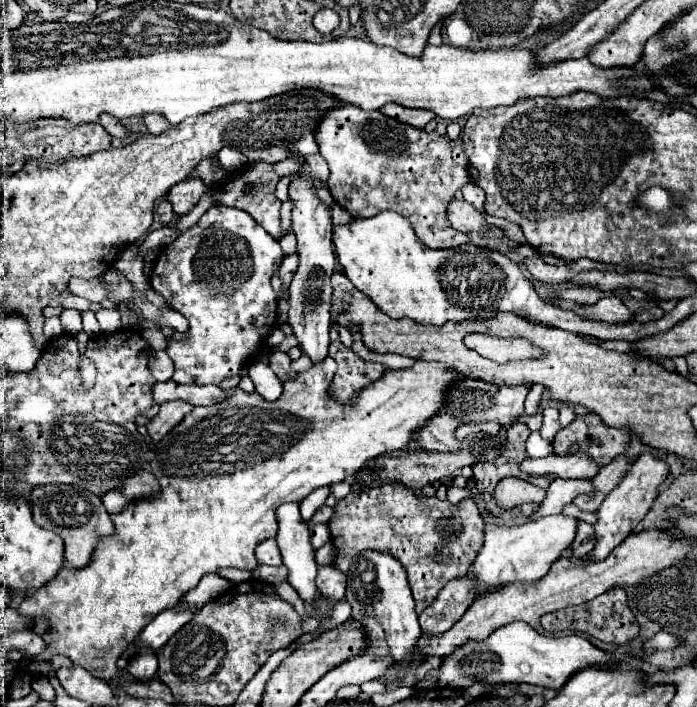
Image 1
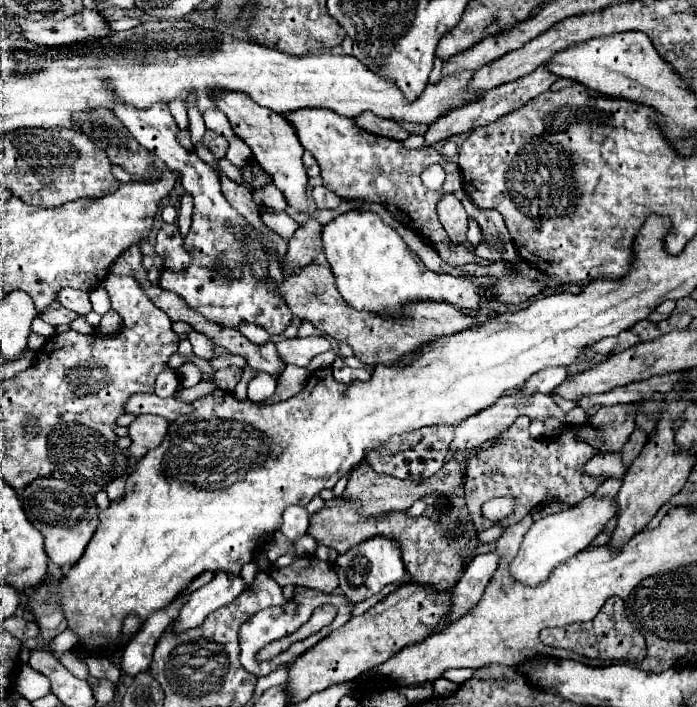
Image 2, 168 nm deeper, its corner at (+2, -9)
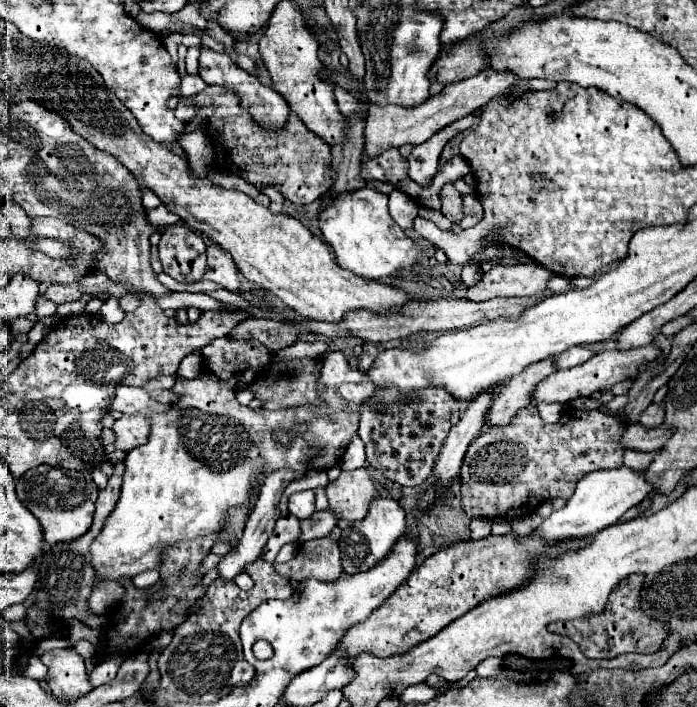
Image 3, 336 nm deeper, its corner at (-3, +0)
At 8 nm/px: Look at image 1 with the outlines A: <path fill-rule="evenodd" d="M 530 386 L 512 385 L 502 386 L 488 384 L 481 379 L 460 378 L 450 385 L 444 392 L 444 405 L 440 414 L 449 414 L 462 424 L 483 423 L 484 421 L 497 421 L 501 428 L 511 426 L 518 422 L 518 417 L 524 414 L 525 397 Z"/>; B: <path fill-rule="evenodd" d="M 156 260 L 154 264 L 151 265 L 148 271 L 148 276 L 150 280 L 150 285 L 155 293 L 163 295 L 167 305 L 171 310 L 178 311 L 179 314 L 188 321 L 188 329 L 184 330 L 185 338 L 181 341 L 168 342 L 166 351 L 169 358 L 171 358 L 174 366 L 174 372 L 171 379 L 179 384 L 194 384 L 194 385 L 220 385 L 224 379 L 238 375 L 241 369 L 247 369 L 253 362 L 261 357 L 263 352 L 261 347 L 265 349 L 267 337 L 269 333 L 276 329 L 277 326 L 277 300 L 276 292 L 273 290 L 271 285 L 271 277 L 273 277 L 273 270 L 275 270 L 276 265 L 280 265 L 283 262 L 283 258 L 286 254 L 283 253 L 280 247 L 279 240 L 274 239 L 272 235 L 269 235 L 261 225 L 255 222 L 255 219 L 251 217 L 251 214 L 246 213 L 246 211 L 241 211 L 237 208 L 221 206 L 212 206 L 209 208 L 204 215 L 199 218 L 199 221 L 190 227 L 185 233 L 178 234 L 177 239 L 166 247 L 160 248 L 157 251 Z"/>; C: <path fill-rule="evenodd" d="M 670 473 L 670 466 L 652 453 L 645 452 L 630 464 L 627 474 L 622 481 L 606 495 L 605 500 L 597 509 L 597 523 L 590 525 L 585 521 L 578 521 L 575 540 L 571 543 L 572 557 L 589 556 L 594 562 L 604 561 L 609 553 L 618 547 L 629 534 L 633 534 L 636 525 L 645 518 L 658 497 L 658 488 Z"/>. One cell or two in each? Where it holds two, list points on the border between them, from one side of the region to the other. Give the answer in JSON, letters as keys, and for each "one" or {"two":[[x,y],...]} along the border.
{"A":"one","B":"one","C":{"two":[[592,525],[593,546],[588,555]]}}

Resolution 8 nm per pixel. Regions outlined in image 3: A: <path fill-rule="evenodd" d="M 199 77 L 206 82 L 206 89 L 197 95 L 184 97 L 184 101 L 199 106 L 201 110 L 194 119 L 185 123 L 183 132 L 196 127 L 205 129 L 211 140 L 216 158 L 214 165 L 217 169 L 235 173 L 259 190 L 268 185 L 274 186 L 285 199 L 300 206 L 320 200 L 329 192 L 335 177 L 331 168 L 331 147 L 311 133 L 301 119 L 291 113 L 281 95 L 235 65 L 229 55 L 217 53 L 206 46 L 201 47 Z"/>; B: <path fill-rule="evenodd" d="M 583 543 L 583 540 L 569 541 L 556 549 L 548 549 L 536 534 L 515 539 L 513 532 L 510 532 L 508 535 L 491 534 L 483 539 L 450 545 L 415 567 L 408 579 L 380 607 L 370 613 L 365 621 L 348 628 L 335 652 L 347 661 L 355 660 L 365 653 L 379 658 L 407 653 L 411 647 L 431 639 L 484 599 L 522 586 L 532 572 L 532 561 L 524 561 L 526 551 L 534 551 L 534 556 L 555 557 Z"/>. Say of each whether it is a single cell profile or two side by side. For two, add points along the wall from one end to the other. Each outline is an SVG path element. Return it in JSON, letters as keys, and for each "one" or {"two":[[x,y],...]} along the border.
{"A":{"two":[[207,86],[219,85],[233,92],[238,104],[270,135],[284,128],[290,112]]},"B":"one"}

